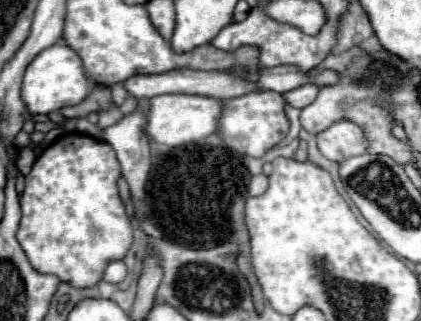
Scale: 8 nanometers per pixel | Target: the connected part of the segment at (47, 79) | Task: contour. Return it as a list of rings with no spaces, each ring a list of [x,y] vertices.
[[[57,43],[41,51],[29,63],[23,77],[23,87],[21,87],[21,99],[27,105],[31,115],[49,115],[53,111],[59,111],[61,107],[77,105],[81,103],[81,99],[87,97],[87,93],[89,93],[89,87],[87,87],[87,77],[81,67],[81,59],[71,47],[63,43]]]

